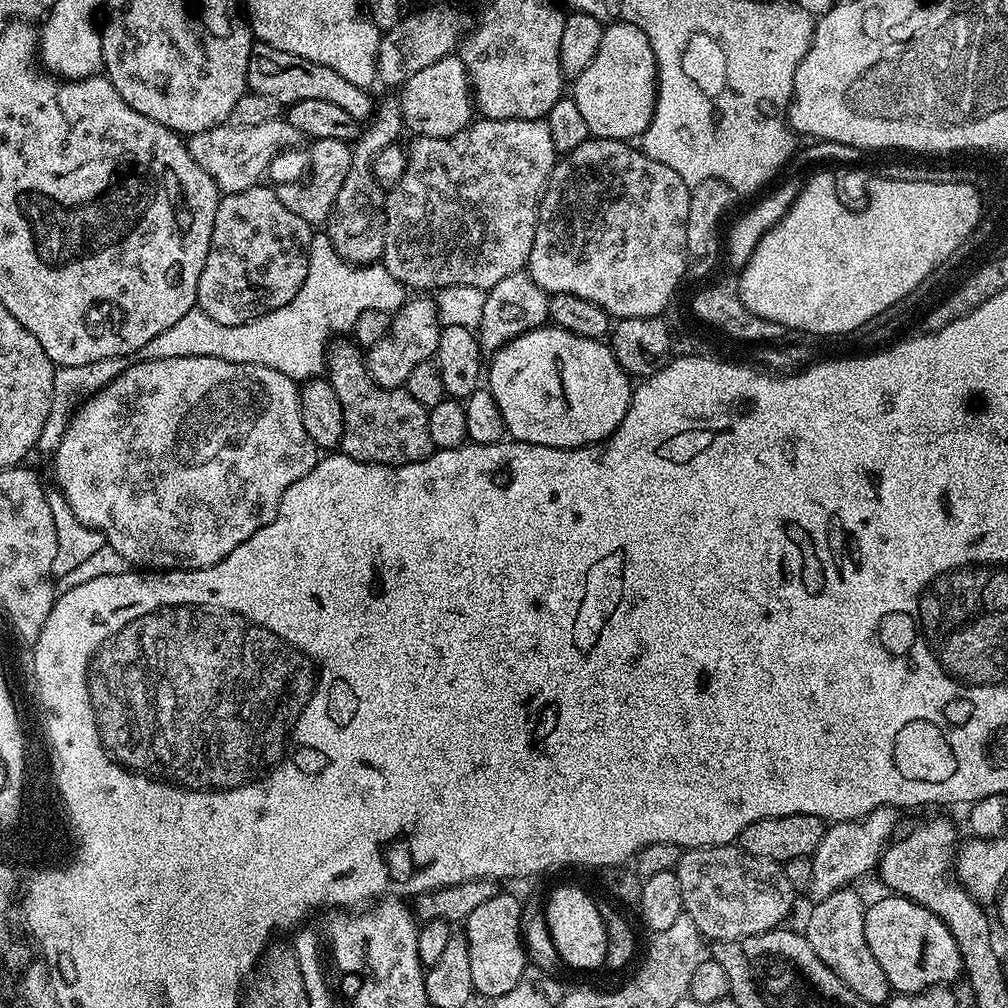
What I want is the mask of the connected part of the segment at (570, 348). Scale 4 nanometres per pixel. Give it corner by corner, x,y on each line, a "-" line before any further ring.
541,326
502,346
491,360
492,365
486,368
486,387
494,394
498,410
502,410
504,431
511,439
551,448
584,448
607,440
626,418
634,384
604,340
582,338
565,328

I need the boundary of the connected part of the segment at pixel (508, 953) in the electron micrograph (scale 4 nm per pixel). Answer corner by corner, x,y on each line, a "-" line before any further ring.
498,894
490,898
490,902
482,902
474,914
470,914
462,931
464,937
468,939
468,949
470,950
470,978
473,989
489,998
495,998
502,994
507,994
516,983
518,978
522,978
522,970
526,967
525,942
521,935
521,901
516,901
512,896

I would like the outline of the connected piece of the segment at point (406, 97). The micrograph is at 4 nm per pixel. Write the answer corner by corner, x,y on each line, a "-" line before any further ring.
459,55
438,58
438,62
418,70
399,89
398,99
404,127
413,137
450,138
467,128
474,119
474,93
468,83
468,71

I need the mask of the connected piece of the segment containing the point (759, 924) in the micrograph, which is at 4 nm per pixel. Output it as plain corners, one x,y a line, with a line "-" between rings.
735,843
681,851
674,871
682,890
683,915
694,918
694,926
708,942
741,940
779,928
792,908
794,890
783,867
777,861
750,854

